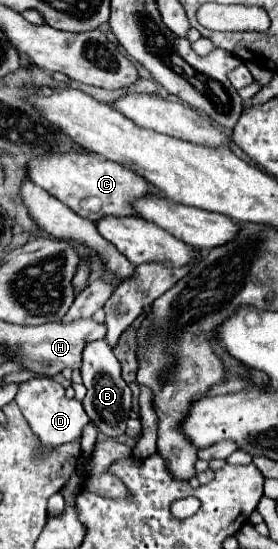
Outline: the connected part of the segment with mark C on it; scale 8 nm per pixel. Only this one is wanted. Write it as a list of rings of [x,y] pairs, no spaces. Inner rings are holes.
[[[95,154],[35,156],[29,164],[29,180],[91,222],[97,222],[103,216],[137,216],[133,202],[153,192],[151,184],[137,172]]]

